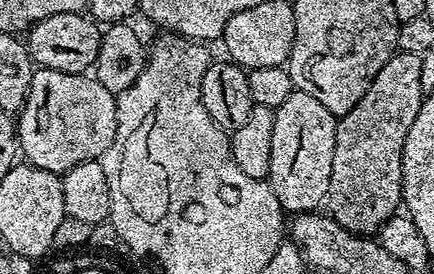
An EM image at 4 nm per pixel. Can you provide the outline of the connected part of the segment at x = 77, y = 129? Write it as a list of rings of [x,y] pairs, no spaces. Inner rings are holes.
[[[35,69],[30,90],[16,118],[18,148],[29,165],[59,176],[81,162],[101,159],[116,136],[116,95],[89,73]]]

